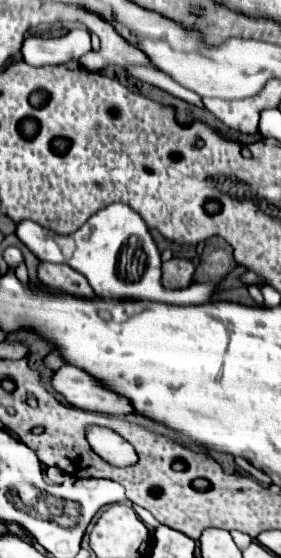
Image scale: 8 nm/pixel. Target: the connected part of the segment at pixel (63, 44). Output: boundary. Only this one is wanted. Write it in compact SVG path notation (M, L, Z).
M73 29L59 38L27 38L23 42L23 60L31 66L65 64L71 58L79 60L92 50L91 35L86 29Z

